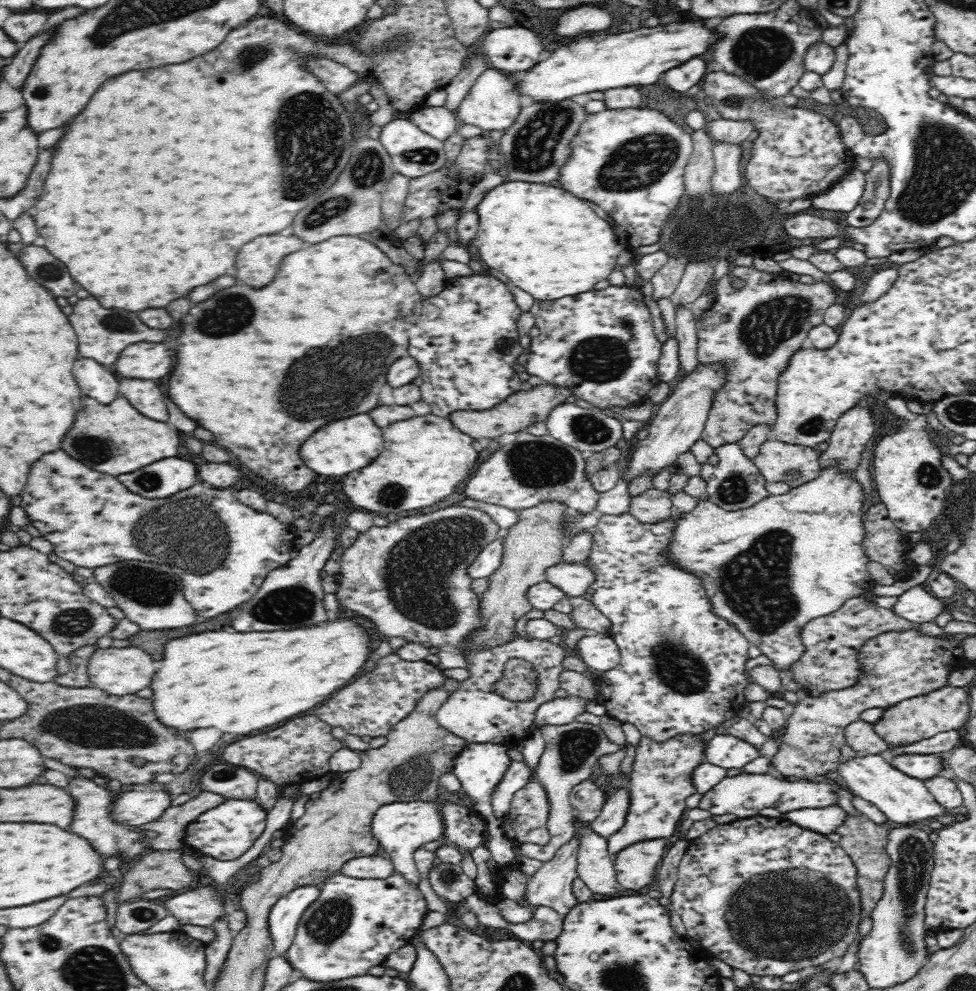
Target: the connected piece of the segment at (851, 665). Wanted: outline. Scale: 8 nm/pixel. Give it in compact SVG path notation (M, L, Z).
M850 599L836 612L810 620L800 630L802 654L789 666L793 678L801 685L803 694L821 695L828 691L838 691L854 684L858 680L858 672L862 665L858 663L858 648L869 638L890 630L906 630L912 628L912 622L898 616L888 608L883 608L871 599Z

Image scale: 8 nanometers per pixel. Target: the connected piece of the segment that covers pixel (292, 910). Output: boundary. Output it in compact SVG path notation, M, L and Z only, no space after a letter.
M302 884L302 886L289 892L286 897L280 897L280 900L277 900L276 904L274 904L269 912L269 931L274 939L275 954L283 956L290 948L304 911L318 900L320 893L321 889L316 884Z

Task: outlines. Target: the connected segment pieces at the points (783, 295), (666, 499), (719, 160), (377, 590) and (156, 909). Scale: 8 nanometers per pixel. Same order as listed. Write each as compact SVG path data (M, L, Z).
M746 266L735 267L729 271L729 274L721 276L718 288L716 288L716 300L714 305L709 308L709 311L705 312L703 321L698 324L698 361L700 365L708 365L711 363L724 363L728 367L729 375L727 376L727 383L715 394L713 405L709 414L709 419L706 420L706 424L702 433L702 440L705 440L710 446L718 448L724 444L730 442L739 442L739 440L746 436L746 433L756 426L756 424L774 424L778 416L776 397L778 388L778 379L782 372L786 371L788 364L790 364L790 358L794 356L797 350L804 348L806 338L809 335L810 330L825 322L824 313L829 306L834 305L836 300L836 287L833 286L827 279L816 282L816 284L802 284L802 282L793 282L787 279L784 273L778 275L768 273L766 271L758 271L754 268L746 268Z
M655 487L645 490L643 494L631 498L629 513L642 522L658 522L668 518L674 507L670 492Z
M715 142L713 146L715 171L711 178L711 194L736 192L742 186L742 148L740 145Z
M454 504L452 506L446 506L430 514L411 515L408 517L401 517L394 522L387 524L383 527L373 526L366 532L359 533L356 542L350 548L347 548L342 554L342 561L339 574L336 576L338 589L335 592L339 604L342 604L344 608L348 610L354 610L358 612L360 616L367 618L376 626L376 630L384 636L404 636L408 641L416 641L423 646L432 648L432 646L450 646L452 650L458 651L464 644L466 644L466 638L482 626L480 621L480 615L478 615L478 608L480 606L481 595L477 595L470 589L470 584L473 581L466 573L468 566L474 562L474 558L478 556L478 553L493 540L496 540L496 534L498 534L500 527L496 524L486 512L479 508L472 508L471 506L462 506L462 504Z
M135 899L119 905L115 927L123 936L143 932L172 915L165 907L148 899Z

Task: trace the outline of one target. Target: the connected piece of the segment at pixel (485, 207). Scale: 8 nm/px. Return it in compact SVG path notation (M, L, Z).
M520 181L502 183L492 192L487 192L476 206L480 216L480 232L476 234L474 244L490 268L508 276L518 288L532 294L536 301L556 300L562 296L588 292L596 282L608 278L616 266L614 258L618 256L618 250L624 250L624 246L620 248L620 244L614 242L612 218L602 212L602 208L588 204L590 202L548 184Z

